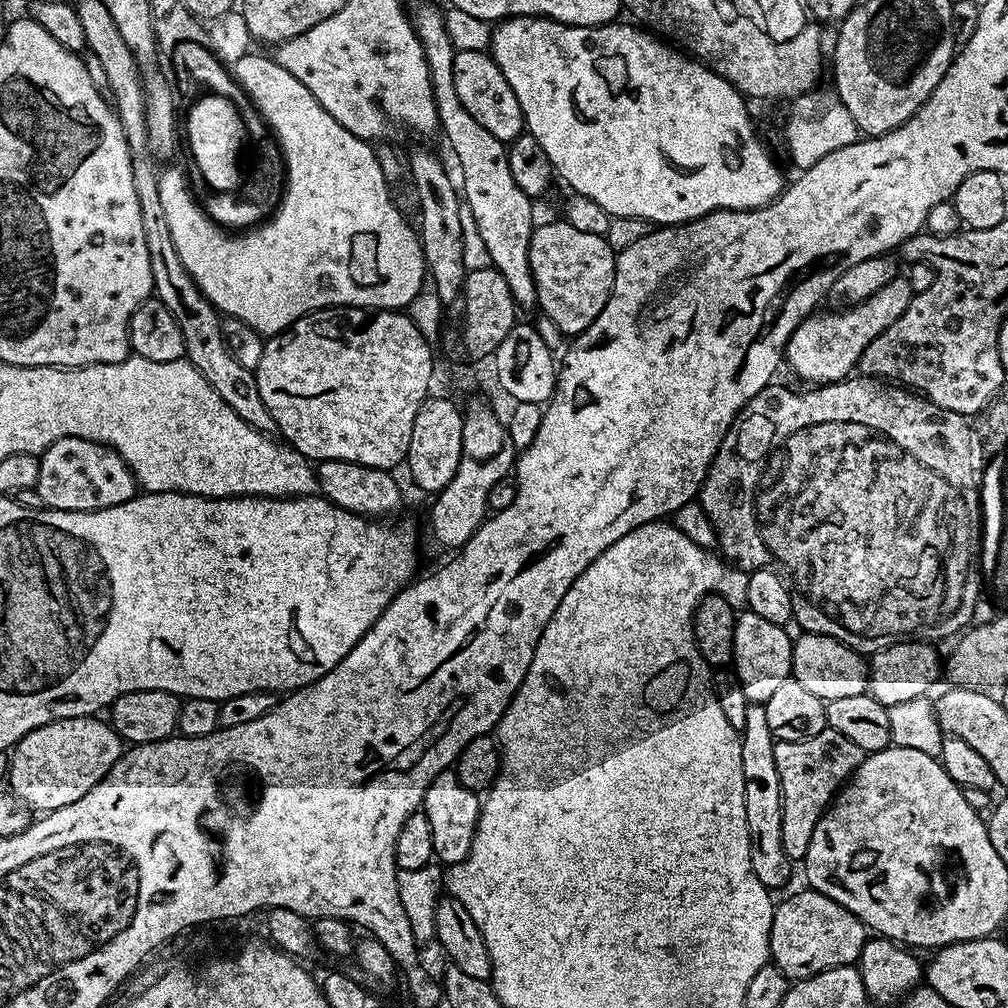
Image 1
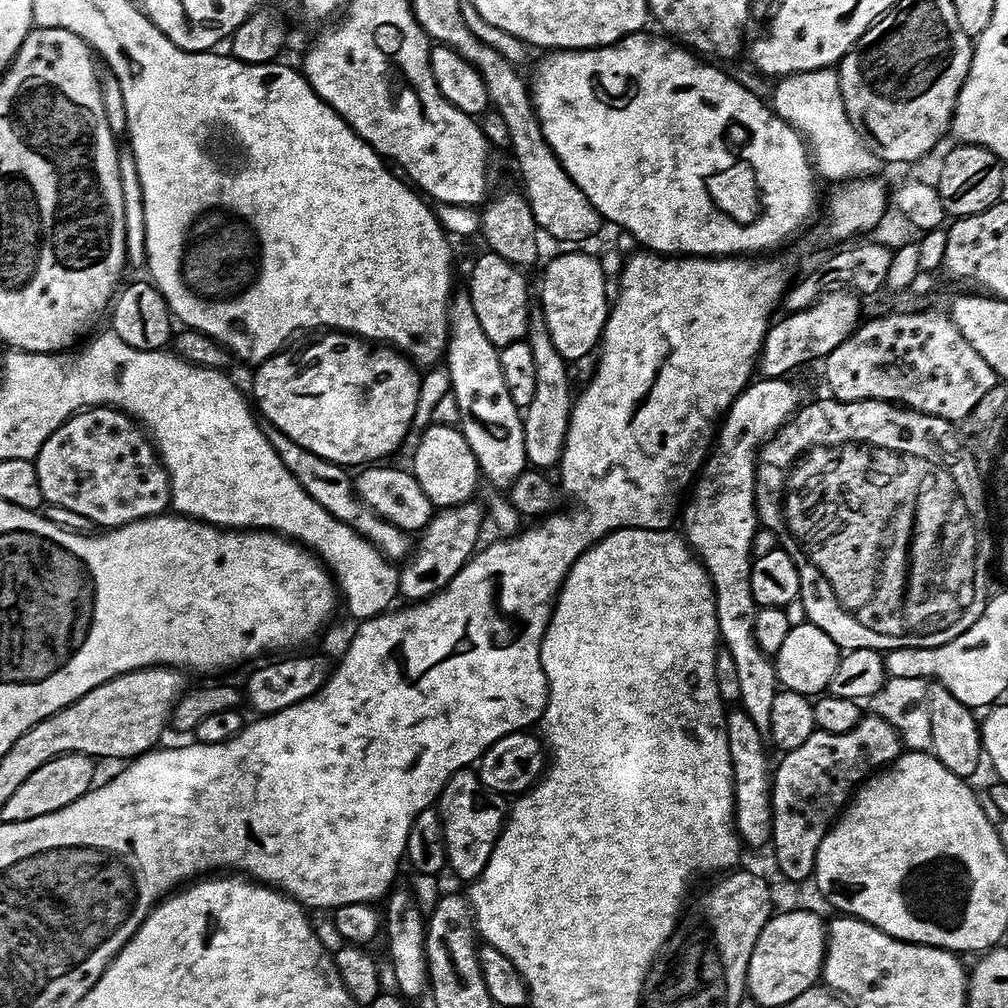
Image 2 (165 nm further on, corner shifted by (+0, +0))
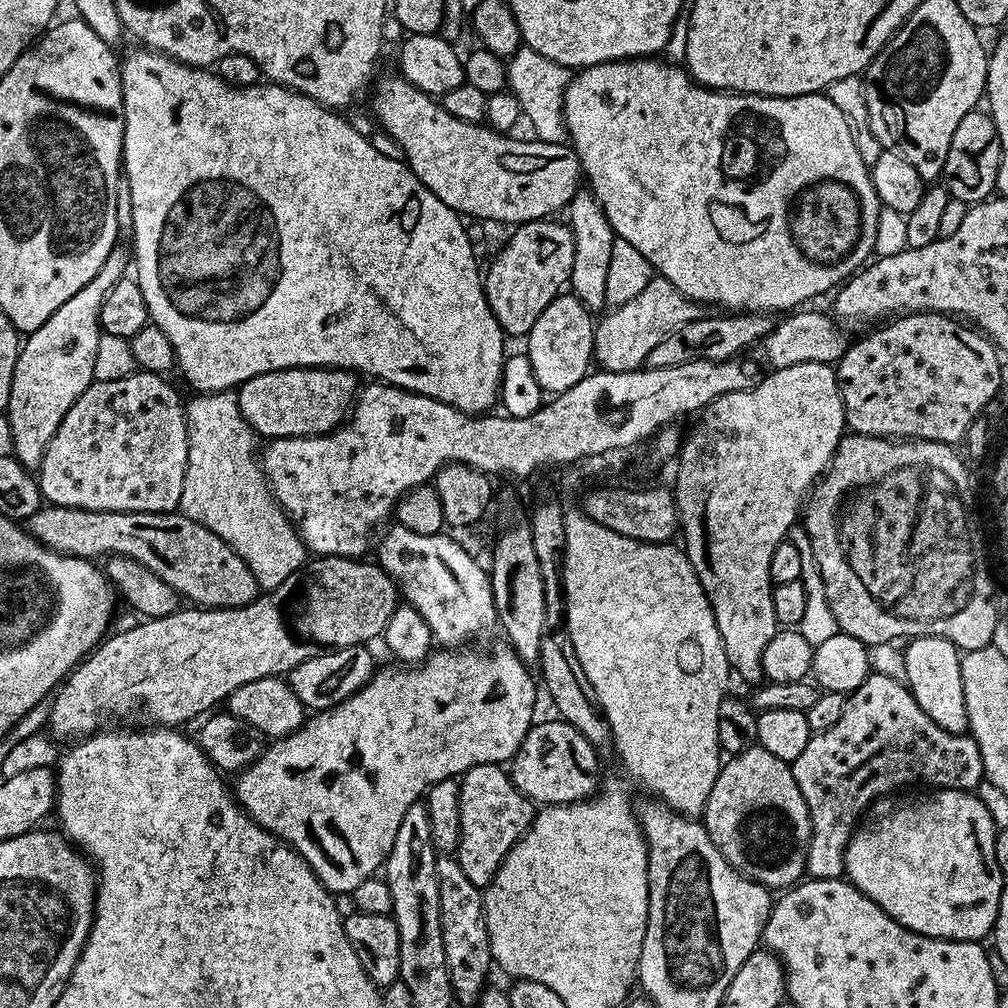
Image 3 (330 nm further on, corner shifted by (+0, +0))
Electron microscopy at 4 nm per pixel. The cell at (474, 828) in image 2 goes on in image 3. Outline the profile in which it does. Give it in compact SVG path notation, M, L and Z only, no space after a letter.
M479 764L471 768L469 772L465 772L460 780L460 813L462 814L462 834L454 857L461 864L466 877L470 878L474 886L483 890L488 887L494 874L498 874L498 866L502 866L506 854L510 854L510 850L532 824L534 805L517 790L511 775L501 765Z

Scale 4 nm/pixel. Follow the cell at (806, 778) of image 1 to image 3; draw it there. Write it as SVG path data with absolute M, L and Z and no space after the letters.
M872 672L862 686L850 693L842 718L838 718L830 730L815 733L806 750L802 750L791 765L794 782L798 782L798 790L802 790L802 798L806 798L812 819L806 872L813 880L838 880L845 875L848 843L852 841L852 834L862 817L877 800L899 793L896 791L907 784L932 784L933 789L976 790L984 780L982 754L975 738L971 734L951 732L938 726L938 722L918 706L907 683L878 672Z

